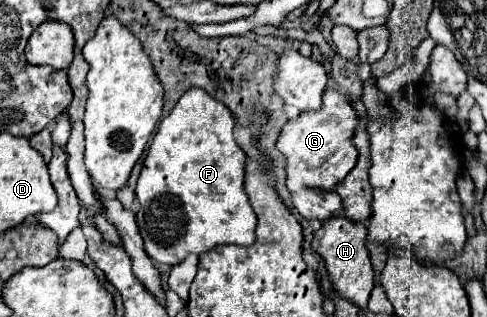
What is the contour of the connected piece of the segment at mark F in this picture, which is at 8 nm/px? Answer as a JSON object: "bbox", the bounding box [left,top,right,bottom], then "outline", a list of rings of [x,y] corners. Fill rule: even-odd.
{"bbox":[136,87,256,265],"outline":[[[200,87],[186,89],[170,115],[162,119],[148,149],[136,187],[136,197],[140,203],[136,217],[144,239],[144,249],[156,263],[176,265],[188,253],[200,255],[214,245],[250,245],[254,241],[256,213],[252,211],[252,205],[244,191],[246,153],[234,141],[232,127],[234,119],[230,109],[226,109],[224,103],[210,97]]]}

